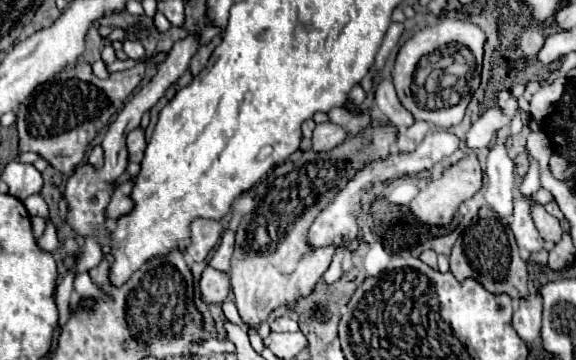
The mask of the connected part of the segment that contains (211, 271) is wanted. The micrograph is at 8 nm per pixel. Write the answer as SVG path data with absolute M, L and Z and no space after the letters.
M207 266L199 280L201 300L207 304L221 304L229 294L229 274Z

